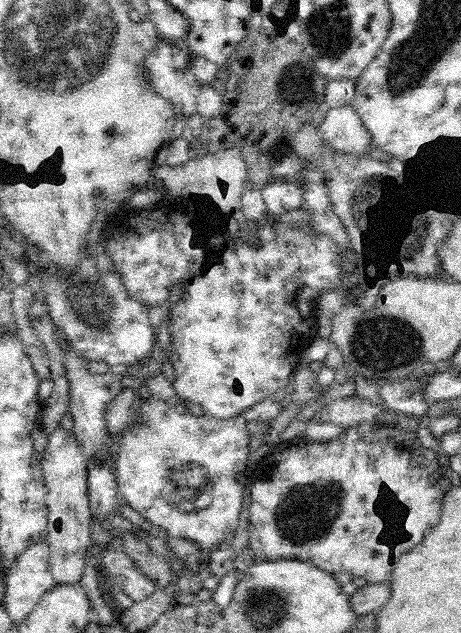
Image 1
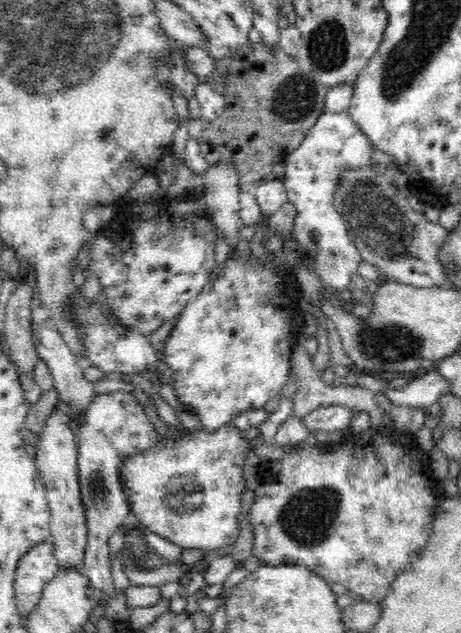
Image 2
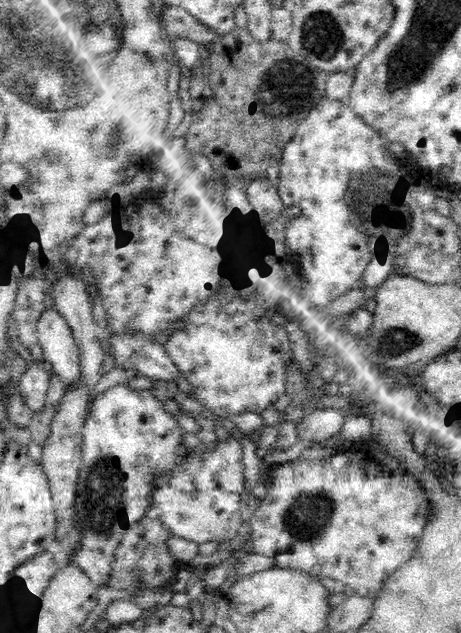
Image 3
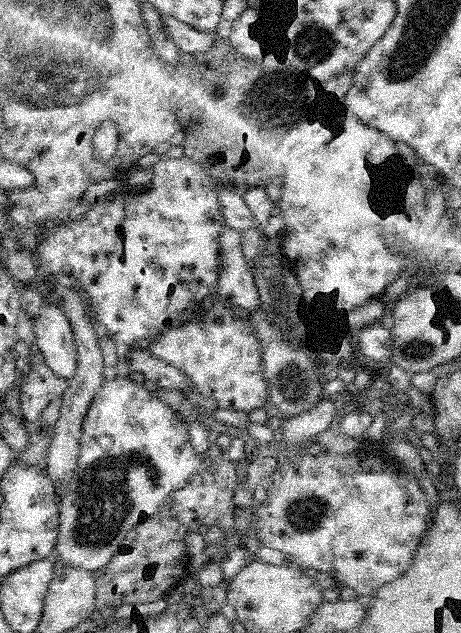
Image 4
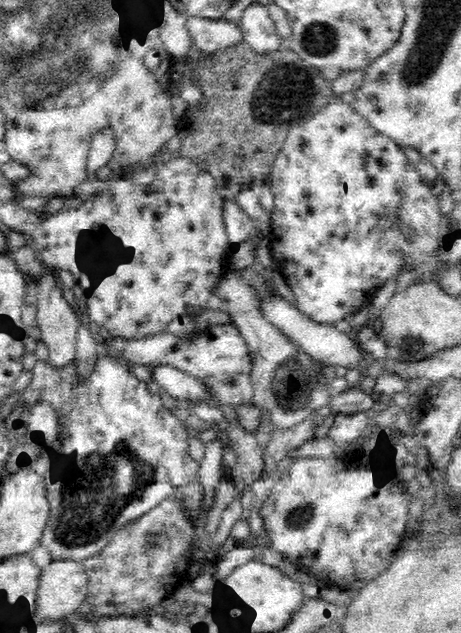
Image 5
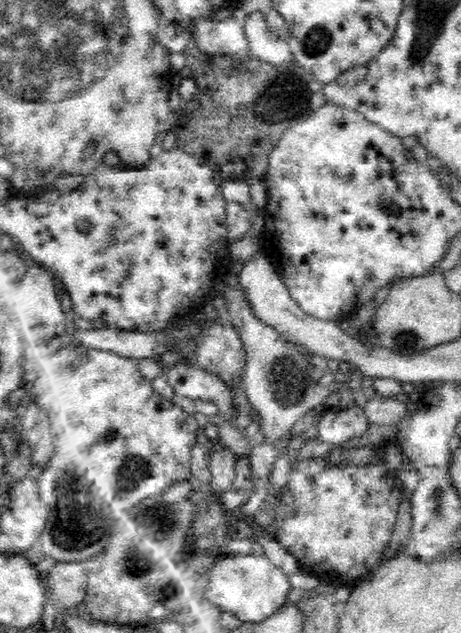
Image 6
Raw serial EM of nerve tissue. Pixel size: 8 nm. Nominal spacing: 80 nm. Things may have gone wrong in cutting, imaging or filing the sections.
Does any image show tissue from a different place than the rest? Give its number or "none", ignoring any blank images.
none

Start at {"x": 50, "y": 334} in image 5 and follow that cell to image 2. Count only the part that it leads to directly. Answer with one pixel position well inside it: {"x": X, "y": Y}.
{"x": 77, "y": 393}

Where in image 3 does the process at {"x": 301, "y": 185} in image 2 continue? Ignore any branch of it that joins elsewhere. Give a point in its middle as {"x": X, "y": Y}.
{"x": 334, "y": 144}

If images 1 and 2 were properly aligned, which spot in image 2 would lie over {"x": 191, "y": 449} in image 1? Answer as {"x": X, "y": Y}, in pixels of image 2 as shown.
{"x": 186, "y": 456}

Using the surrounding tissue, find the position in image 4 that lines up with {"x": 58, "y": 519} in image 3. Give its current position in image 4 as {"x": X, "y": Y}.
{"x": 60, "y": 524}

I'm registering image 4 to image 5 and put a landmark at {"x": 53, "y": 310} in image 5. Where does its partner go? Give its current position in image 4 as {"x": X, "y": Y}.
{"x": 49, "y": 320}

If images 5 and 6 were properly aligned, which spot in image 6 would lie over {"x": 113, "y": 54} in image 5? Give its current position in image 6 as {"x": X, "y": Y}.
{"x": 112, "y": 46}

